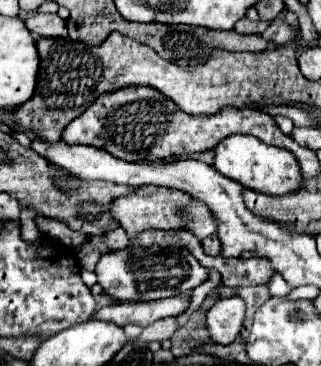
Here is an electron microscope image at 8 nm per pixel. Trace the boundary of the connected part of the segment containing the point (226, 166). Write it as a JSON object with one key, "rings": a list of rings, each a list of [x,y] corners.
{"rings":[[[236,134],[236,136],[222,140],[214,148],[214,170],[226,178],[240,182],[244,188],[268,192],[274,196],[298,190],[302,186],[302,176],[300,176],[300,168],[296,164],[296,158],[288,150],[268,146],[254,136]]]}

